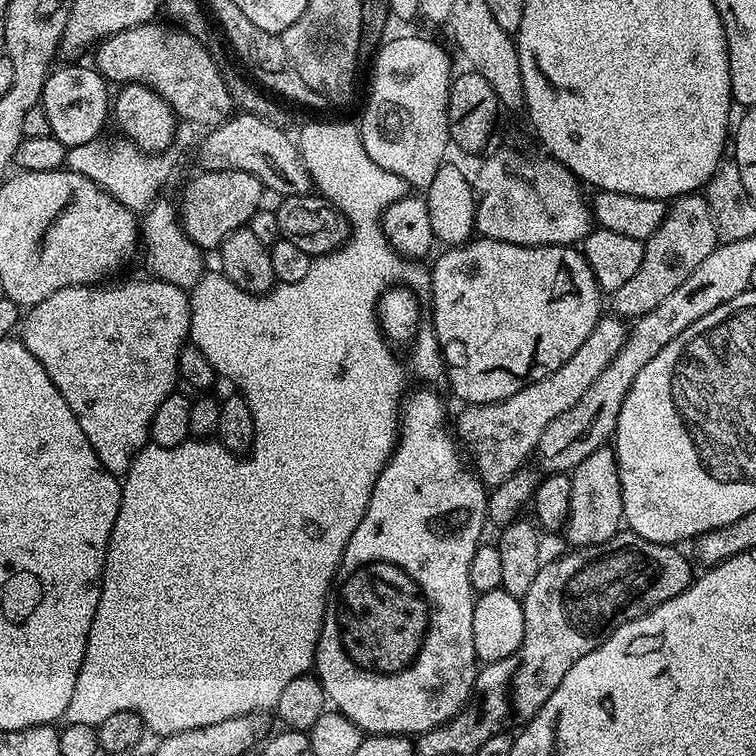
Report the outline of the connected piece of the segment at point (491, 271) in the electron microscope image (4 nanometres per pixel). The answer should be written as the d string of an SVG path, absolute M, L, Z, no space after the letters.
M473 238L467 244L448 246L443 251L444 253L437 258L436 265L431 265L430 268L430 297L432 296L432 324L430 324L430 328L438 338L440 350L444 353L444 363L450 369L450 376L452 372L452 392L458 399L464 400L465 405L493 404L499 400L505 400L518 394L518 390L522 390L533 380L541 380L550 373L557 372L572 357L574 350L578 350L578 346L582 346L582 342L586 342L590 338L590 334L600 321L602 289L597 284L583 251L579 247L563 244L528 247L506 244L500 240Z

